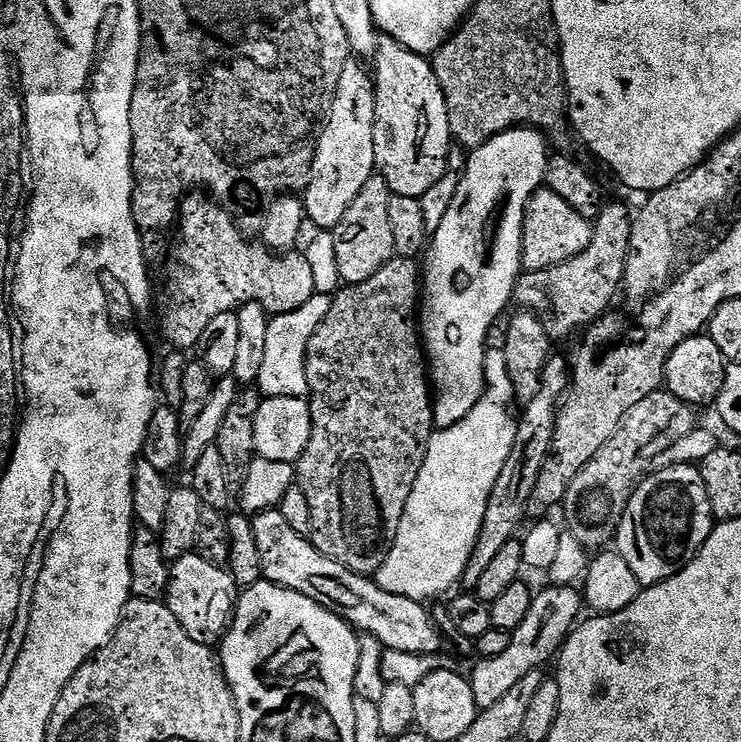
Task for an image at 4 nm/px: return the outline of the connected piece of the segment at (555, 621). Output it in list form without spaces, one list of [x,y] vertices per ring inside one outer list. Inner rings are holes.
[[[547,587],[533,595],[530,611],[526,613],[522,626],[511,632],[512,641],[510,647],[506,649],[506,654],[498,654],[498,658],[480,658],[475,661],[476,669],[470,672],[470,679],[477,709],[483,710],[494,706],[494,702],[498,702],[498,698],[503,698],[512,687],[518,686],[518,682],[522,682],[526,674],[543,669],[545,667],[543,664],[548,659],[551,661],[563,648],[564,641],[581,619],[582,596],[575,587]]]

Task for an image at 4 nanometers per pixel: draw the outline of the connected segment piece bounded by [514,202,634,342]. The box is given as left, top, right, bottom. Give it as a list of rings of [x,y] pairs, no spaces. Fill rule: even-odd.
[[[605,203],[594,221],[590,246],[585,252],[549,268],[525,271],[517,280],[515,303],[520,303],[521,309],[536,313],[553,341],[560,342],[576,331],[587,329],[615,305],[612,303],[616,295],[621,295],[628,265],[633,219],[626,205]]]

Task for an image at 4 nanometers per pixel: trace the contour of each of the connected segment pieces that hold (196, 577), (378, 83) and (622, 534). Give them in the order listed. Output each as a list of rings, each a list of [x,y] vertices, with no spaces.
[[[189,554],[171,561],[170,582],[166,603],[170,614],[182,622],[186,634],[194,642],[209,646],[219,645],[232,622],[232,613],[238,599],[238,585],[227,567],[206,562],[199,554]]]
[[[381,35],[376,42],[374,57],[374,87],[376,90],[376,129],[374,130],[374,154],[376,172],[390,186],[393,196],[424,196],[448,165],[448,154],[453,151],[454,141],[450,130],[450,118],[446,110],[446,98],[432,69],[431,59],[419,56],[402,46],[392,36]]]
[[[679,464],[673,468],[653,471],[641,479],[640,485],[626,506],[620,529],[616,531],[614,548],[622,558],[626,558],[626,562],[630,562],[630,570],[634,570],[640,585],[651,586],[660,584],[666,578],[682,571],[700,553],[700,547],[706,542],[706,538],[710,538],[713,527],[710,498],[706,494],[699,467]]]

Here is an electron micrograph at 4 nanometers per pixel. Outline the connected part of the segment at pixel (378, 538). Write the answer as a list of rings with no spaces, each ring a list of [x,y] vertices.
[[[393,258],[386,262],[386,266],[382,266],[382,270],[378,270],[378,274],[366,278],[366,282],[341,287],[341,292],[332,296],[330,314],[322,318],[322,326],[314,330],[314,338],[310,338],[310,346],[306,350],[307,399],[312,409],[312,433],[309,444],[295,462],[295,466],[297,484],[306,490],[306,498],[310,501],[312,523],[310,539],[313,546],[322,554],[338,561],[351,572],[367,577],[379,572],[382,562],[386,562],[398,538],[398,526],[402,526],[402,514],[406,510],[406,502],[410,502],[410,490],[414,490],[414,482],[418,482],[418,474],[422,470],[422,462],[426,458],[428,443],[434,431],[432,419],[434,392],[430,387],[430,373],[418,323],[418,309],[422,303],[422,268],[416,263],[417,261],[412,258]]]

